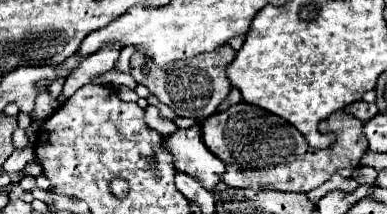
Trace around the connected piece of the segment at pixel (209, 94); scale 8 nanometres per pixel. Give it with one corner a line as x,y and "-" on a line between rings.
220,45
212,53
204,53
200,57
192,57
188,61
176,61
168,67
156,67
150,57
146,57
142,51
136,51
130,59
130,75
136,79
136,83
142,83
150,89
152,95
156,95
162,103
166,103
176,115
180,117
192,117
198,121
204,121
212,113
216,113
218,105
228,97
232,85
226,77
226,67
236,57
236,51
230,45

